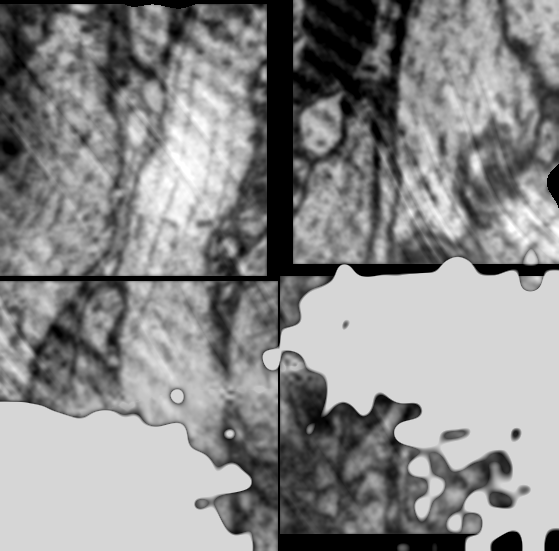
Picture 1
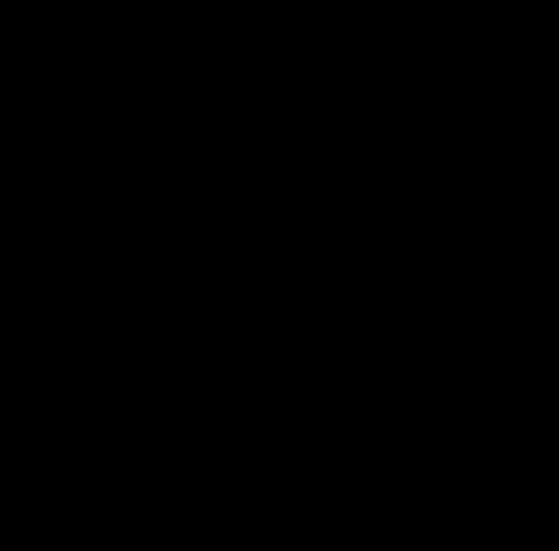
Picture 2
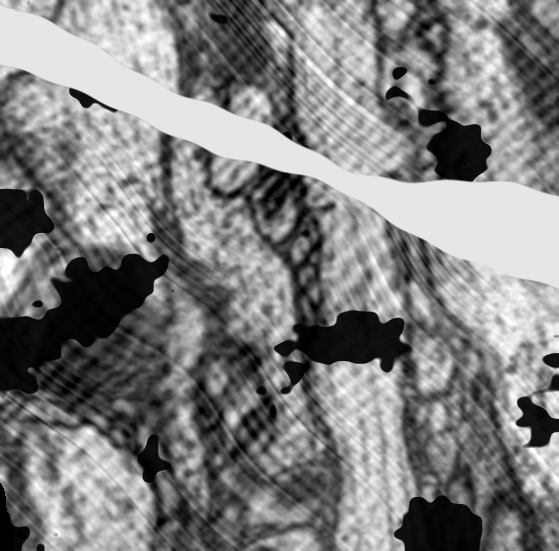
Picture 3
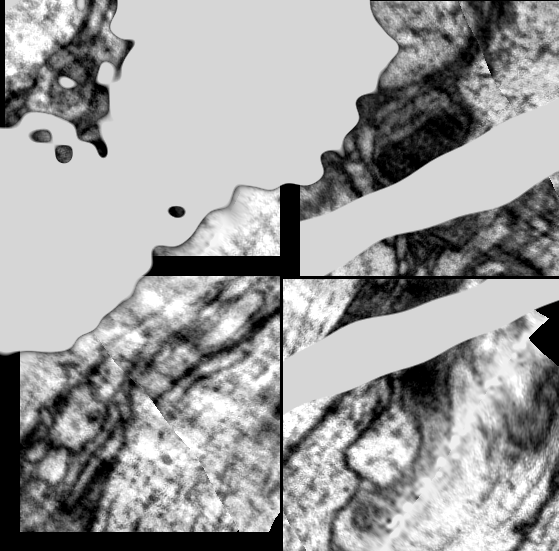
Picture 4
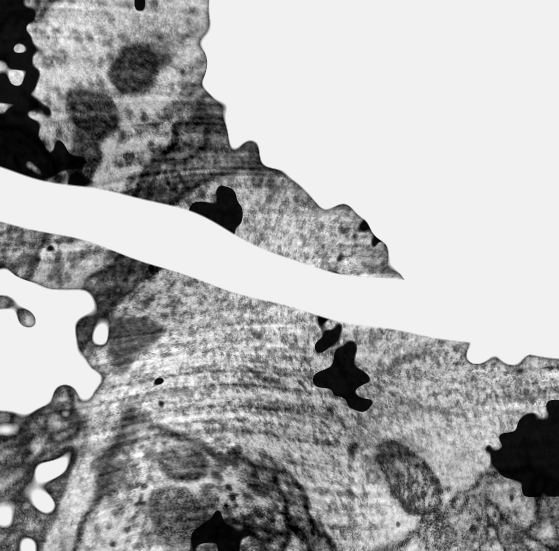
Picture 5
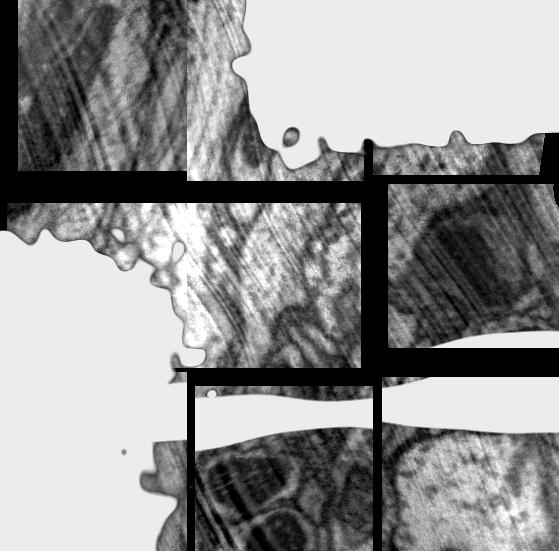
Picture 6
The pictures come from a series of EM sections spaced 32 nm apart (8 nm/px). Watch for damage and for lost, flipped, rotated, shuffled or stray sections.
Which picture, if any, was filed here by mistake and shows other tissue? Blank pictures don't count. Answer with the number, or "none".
5

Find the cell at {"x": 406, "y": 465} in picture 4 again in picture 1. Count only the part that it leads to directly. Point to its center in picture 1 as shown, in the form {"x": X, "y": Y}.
{"x": 321, "y": 124}

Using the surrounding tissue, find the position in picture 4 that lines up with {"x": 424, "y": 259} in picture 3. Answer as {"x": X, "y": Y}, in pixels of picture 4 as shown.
{"x": 167, "y": 382}

